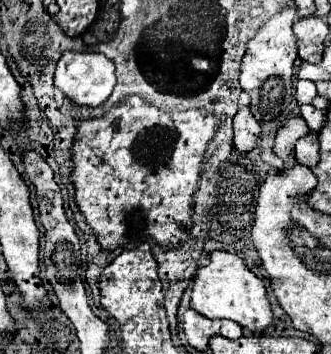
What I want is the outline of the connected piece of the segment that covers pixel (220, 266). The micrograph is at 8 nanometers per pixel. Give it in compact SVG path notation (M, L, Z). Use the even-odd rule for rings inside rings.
M211 251L209 263L195 271L191 307L209 319L231 319L257 333L261 333L273 319L263 281L247 269L241 257L227 251Z

